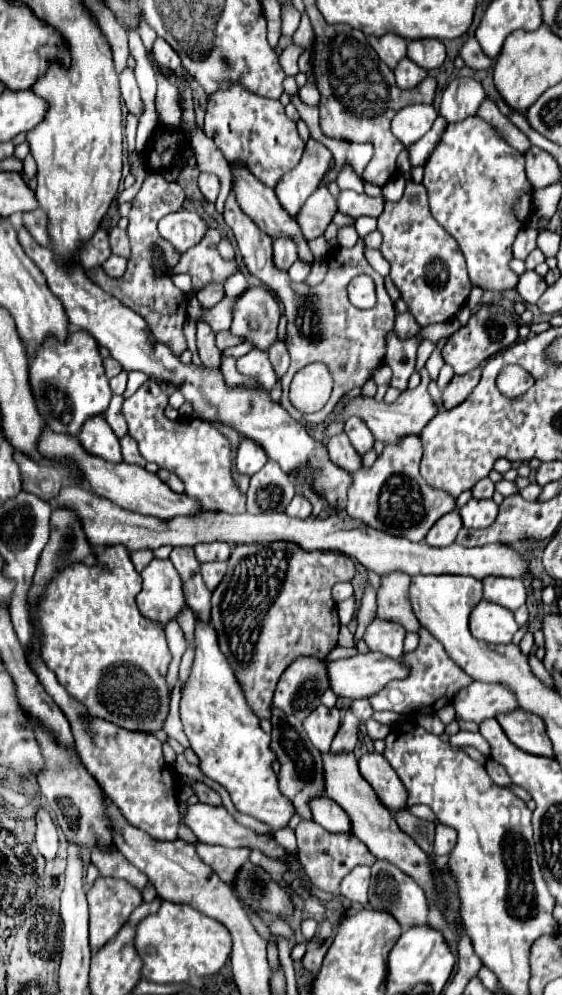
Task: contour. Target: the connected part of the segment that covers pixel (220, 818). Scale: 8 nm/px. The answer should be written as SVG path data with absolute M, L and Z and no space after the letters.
M202 802L192 804L192 806L188 806L186 812L182 814L182 822L196 834L196 838L198 838L200 842L206 842L206 844L222 844L222 846L230 846L230 848L248 846L248 848L252 848L252 850L262 850L266 856L286 860L284 848L274 842L272 834L256 834L254 830L236 824L234 818L232 818L232 816L226 812L226 808L222 808L222 806L210 806L210 804L202 804Z

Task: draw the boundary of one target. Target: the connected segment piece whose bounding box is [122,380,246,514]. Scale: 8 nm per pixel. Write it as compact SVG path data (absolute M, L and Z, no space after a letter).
M146 380L134 396L122 404L130 436L138 442L146 462L156 462L160 468L174 472L186 486L186 494L198 498L204 508L242 514L246 512L246 496L232 486L232 446L228 438L200 418L168 420L164 410L168 394L154 380Z

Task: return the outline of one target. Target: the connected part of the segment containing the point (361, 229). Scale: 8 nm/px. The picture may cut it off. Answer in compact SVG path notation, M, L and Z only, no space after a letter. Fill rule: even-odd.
M358 216L354 226L356 226L356 232L364 238L368 232L376 230L376 218L370 218L370 216Z

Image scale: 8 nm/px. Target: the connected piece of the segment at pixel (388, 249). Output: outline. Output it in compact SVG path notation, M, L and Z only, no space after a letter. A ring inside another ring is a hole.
M408 180L404 196L398 202L384 204L384 212L378 216L378 232L382 234L380 252L390 264L390 278L416 322L430 326L452 320L468 300L470 280L462 250L428 210L426 188Z

